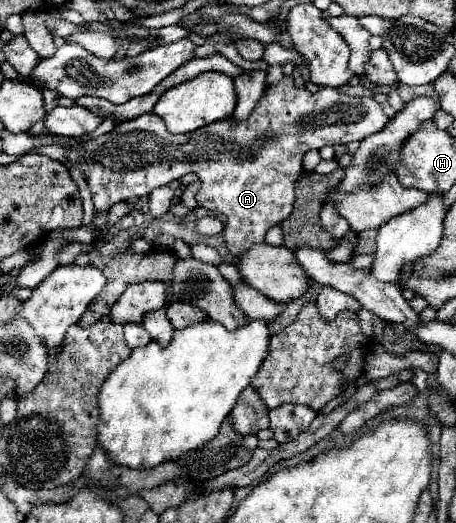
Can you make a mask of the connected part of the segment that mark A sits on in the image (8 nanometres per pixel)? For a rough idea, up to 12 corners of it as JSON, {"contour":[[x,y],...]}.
{"contour":[[292,77],[240,125],[146,113],[56,137],[96,213],[194,171],[234,257],[292,213],[306,151],[362,141],[372,97]]}

